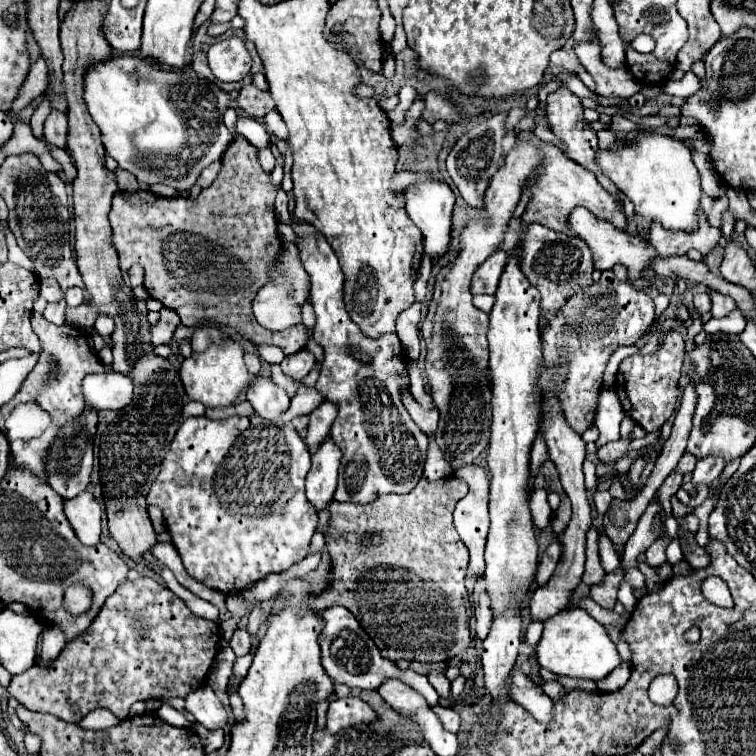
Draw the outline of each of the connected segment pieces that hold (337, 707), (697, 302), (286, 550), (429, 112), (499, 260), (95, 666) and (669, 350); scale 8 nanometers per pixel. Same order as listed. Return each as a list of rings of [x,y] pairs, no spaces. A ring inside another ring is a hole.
[[[356,696],[336,698],[330,702],[330,708],[328,708],[326,730],[330,734],[338,734],[342,728],[348,728],[354,724],[372,724],[376,720],[378,720],[376,710],[368,706],[362,698],[356,698]]]
[[[696,292],[696,294],[694,294],[694,308],[696,308],[700,314],[710,312],[710,308],[712,308],[710,296],[708,296],[706,292]]]
[[[256,414],[226,420],[190,416],[178,428],[162,460],[160,474],[146,494],[146,502],[162,510],[172,544],[194,580],[224,594],[240,594],[268,574],[288,570],[310,552],[310,540],[318,526],[318,510],[308,502],[304,492],[308,470],[310,450],[304,438],[290,426],[266,422]],[[234,444],[236,456],[228,456]]]
[[[428,92],[424,98],[422,118],[428,124],[434,124],[436,120],[460,120],[460,112],[454,108],[454,104],[448,98],[436,92]]]
[[[496,250],[490,258],[486,258],[474,272],[472,276],[472,294],[494,294],[500,282],[500,276],[506,268],[508,262],[508,252]]]
[[[138,578],[134,582],[126,580],[106,600],[90,630],[68,642],[60,652],[60,658],[54,660],[54,664],[46,668],[34,666],[18,676],[12,676],[8,692],[24,708],[42,714],[52,714],[64,722],[78,722],[82,716],[96,708],[106,708],[120,720],[126,720],[128,710],[136,700],[186,698],[190,692],[202,688],[216,658],[218,642],[220,626],[212,620],[194,616],[186,602],[180,600],[172,590],[158,584],[154,578]]]
[[[668,330],[664,334],[662,346],[654,354],[648,354],[648,356],[632,354],[632,356],[624,358],[618,368],[614,390],[620,398],[626,414],[632,420],[636,420],[646,432],[658,430],[674,414],[676,400],[680,396],[678,380],[680,380],[680,372],[682,372],[684,354],[686,354],[686,348],[684,348],[682,336],[676,330]]]

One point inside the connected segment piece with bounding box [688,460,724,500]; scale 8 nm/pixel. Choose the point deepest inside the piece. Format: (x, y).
(706, 471)

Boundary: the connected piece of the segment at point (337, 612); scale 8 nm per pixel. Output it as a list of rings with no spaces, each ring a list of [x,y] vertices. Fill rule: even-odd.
[[[332,606],[332,608],[326,608],[322,612],[322,616],[326,620],[326,626],[324,626],[324,630],[320,632],[320,638],[318,638],[320,648],[322,648],[322,666],[334,682],[346,684],[350,688],[356,686],[356,688],[362,688],[362,690],[376,690],[382,682],[386,682],[390,678],[400,678],[423,695],[430,706],[438,704],[440,697],[428,682],[427,677],[417,674],[411,669],[400,670],[394,662],[384,658],[380,654],[380,650],[376,648],[376,644],[372,642],[372,638],[362,630],[358,620],[348,612],[348,608]]]

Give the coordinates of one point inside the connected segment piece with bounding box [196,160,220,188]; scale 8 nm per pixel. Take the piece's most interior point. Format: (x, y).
(210, 172)

